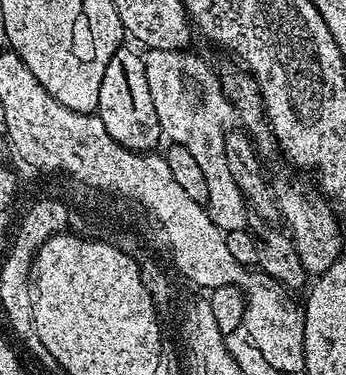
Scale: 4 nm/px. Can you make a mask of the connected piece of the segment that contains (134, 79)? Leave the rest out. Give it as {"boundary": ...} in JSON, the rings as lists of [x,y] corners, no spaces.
{"boundary":[[[122,46],[110,58],[106,66],[106,74],[102,74],[102,90],[98,90],[98,106],[96,112],[102,118],[102,126],[106,126],[106,134],[114,138],[114,142],[132,152],[151,153],[152,148],[162,140],[158,114],[154,114],[154,102],[150,99],[150,85],[146,83],[146,66],[143,55],[135,47]]]}

